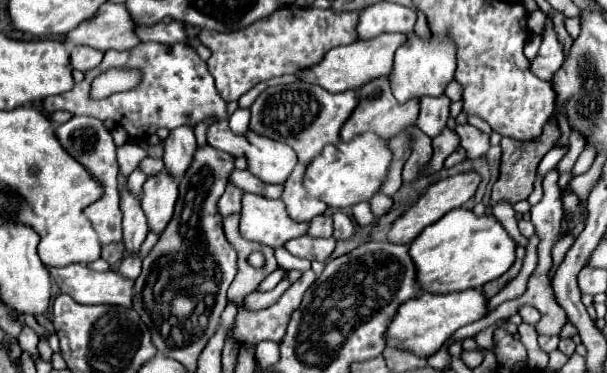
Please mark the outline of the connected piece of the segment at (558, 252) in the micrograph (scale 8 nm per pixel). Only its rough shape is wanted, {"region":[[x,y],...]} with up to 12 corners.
{"region":[[563,236],[553,248],[553,264],[561,264],[573,236]]}

